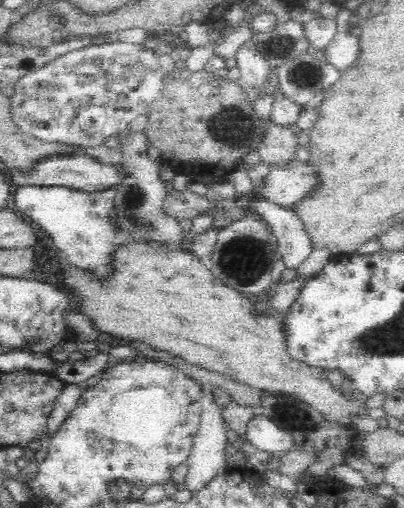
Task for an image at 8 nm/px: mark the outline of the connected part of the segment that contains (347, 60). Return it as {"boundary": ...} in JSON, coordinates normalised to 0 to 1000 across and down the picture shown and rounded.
{"boundary":[[[861,61],[832,63],[824,79],[792,104],[832,136],[849,142],[866,132],[891,108],[889,71],[866,67]]]}

